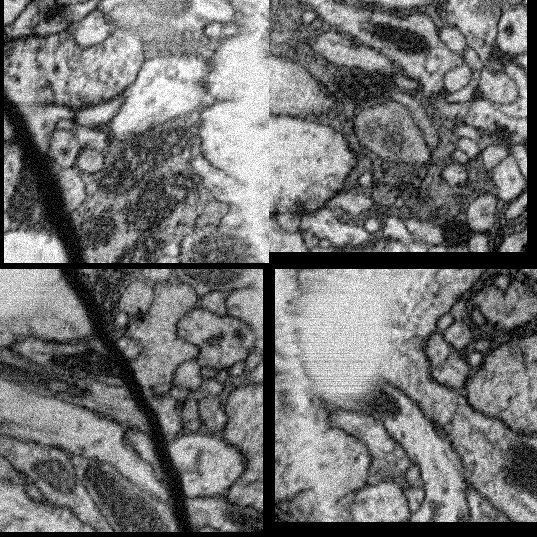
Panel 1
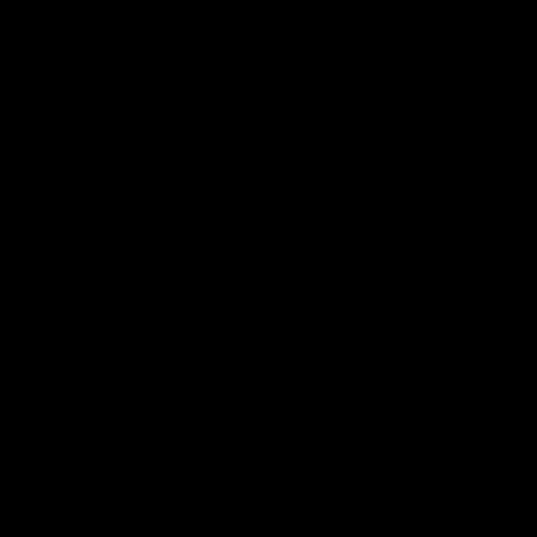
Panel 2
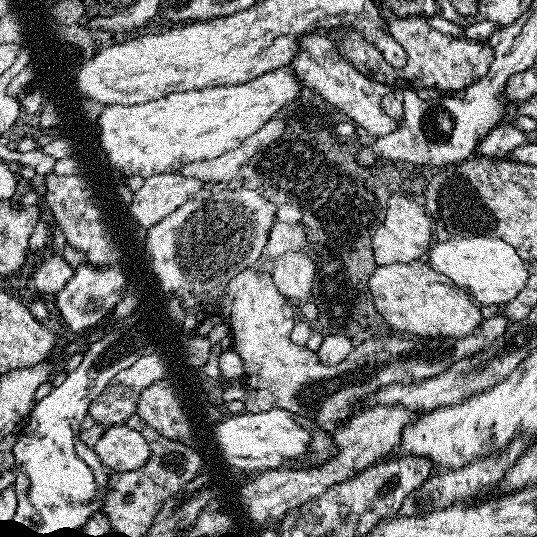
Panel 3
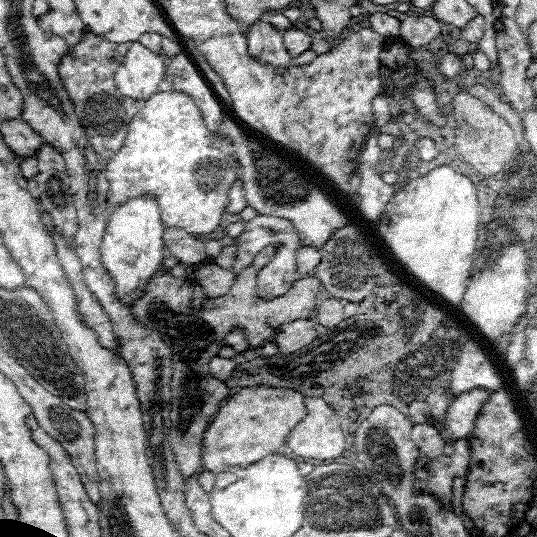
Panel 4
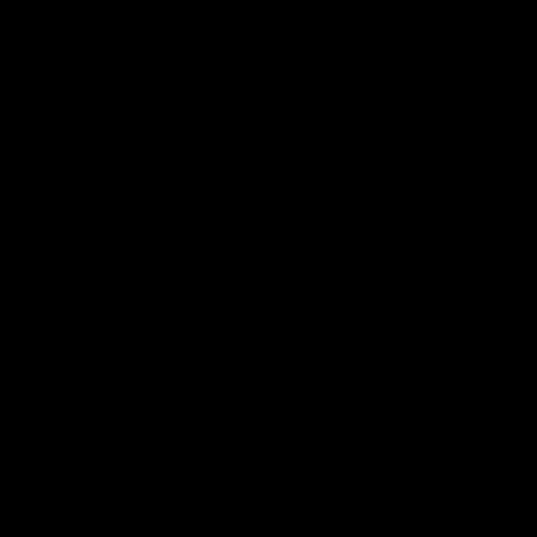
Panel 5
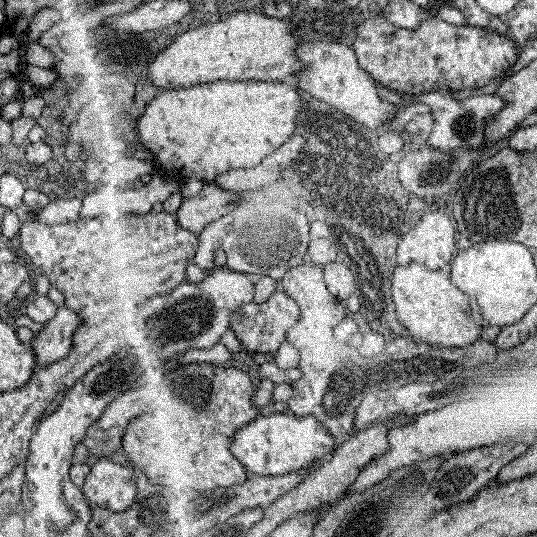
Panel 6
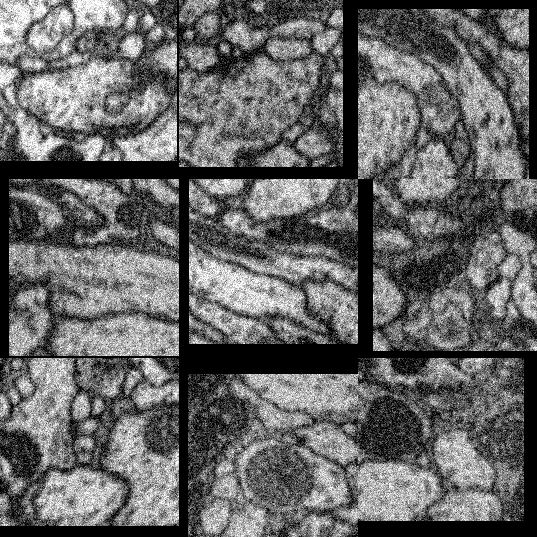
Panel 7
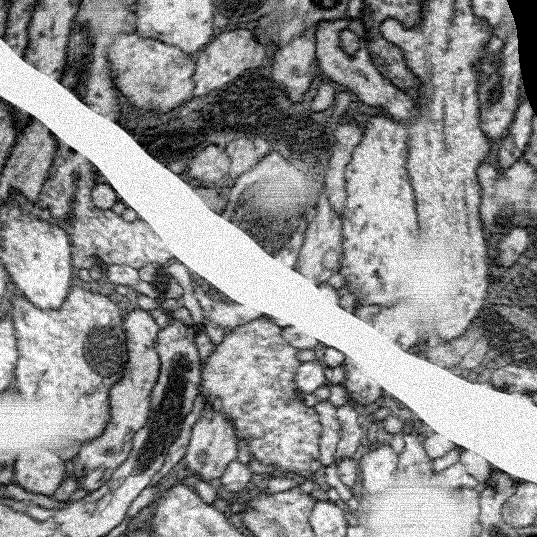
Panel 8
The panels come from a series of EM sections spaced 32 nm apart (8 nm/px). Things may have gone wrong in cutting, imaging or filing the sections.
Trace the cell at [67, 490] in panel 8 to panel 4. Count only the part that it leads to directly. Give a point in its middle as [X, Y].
[153, 41]

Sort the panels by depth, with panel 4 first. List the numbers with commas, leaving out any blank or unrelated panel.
4, 1, 6, 7, 3, 8

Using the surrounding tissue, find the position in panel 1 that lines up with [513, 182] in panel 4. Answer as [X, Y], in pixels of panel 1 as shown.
[355, 94]

